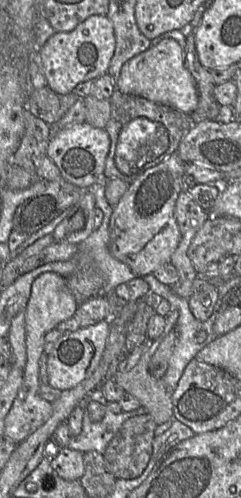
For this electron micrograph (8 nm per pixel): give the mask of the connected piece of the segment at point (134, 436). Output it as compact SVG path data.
M147 413L131 417L121 425L103 454L106 469L115 478L134 479L143 473L151 458L156 426Z

